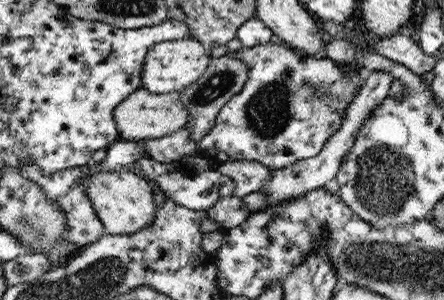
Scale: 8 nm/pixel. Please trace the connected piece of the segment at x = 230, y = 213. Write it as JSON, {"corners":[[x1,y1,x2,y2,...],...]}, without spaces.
{"corners":[[233,196,220,197,210,208,206,210,206,219,214,221,225,231,236,225,240,225,250,215,250,211,244,207,242,198]]}

